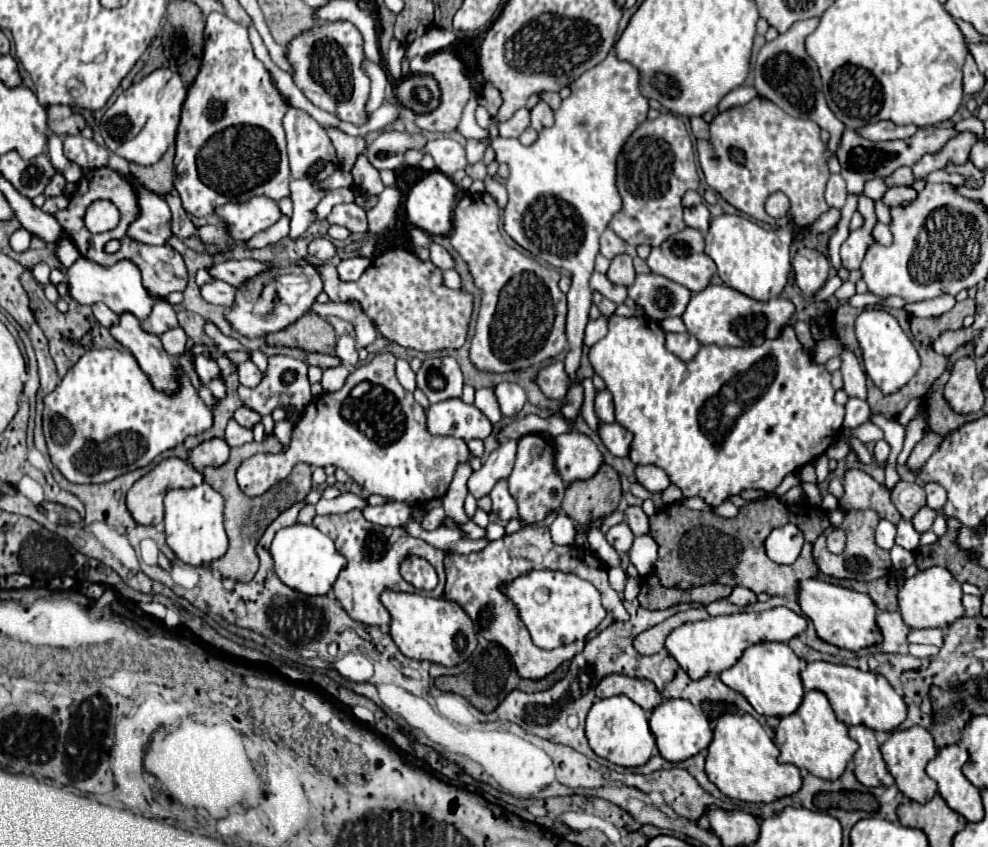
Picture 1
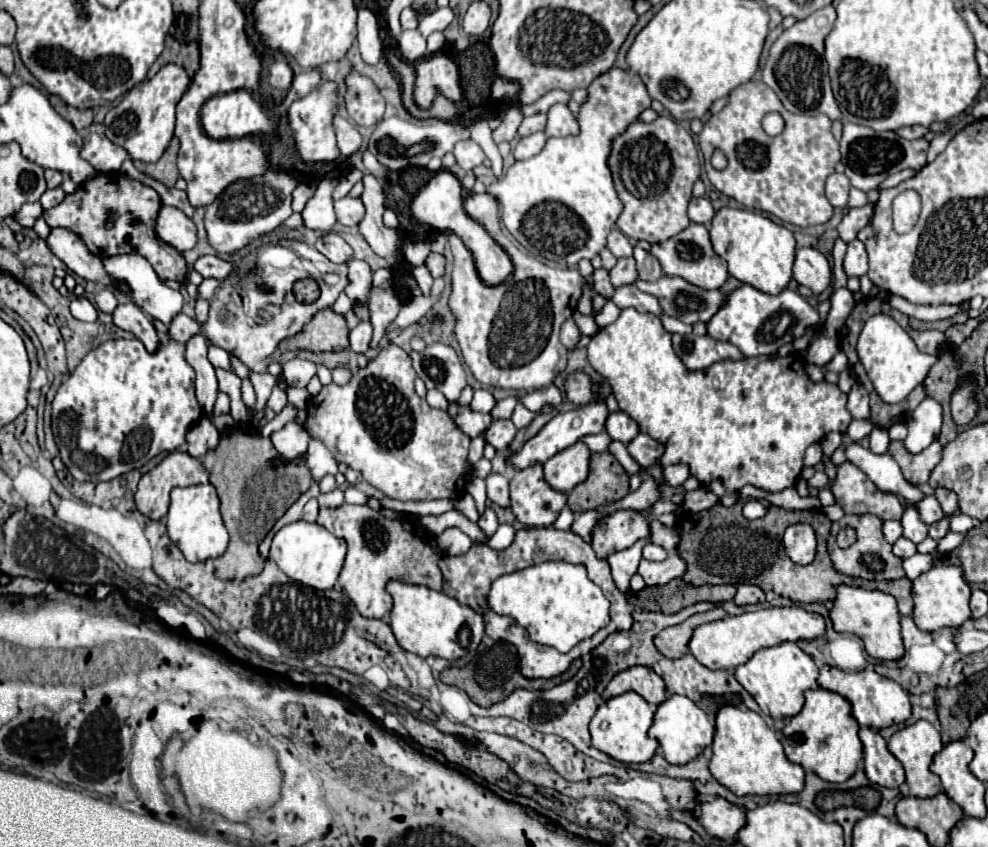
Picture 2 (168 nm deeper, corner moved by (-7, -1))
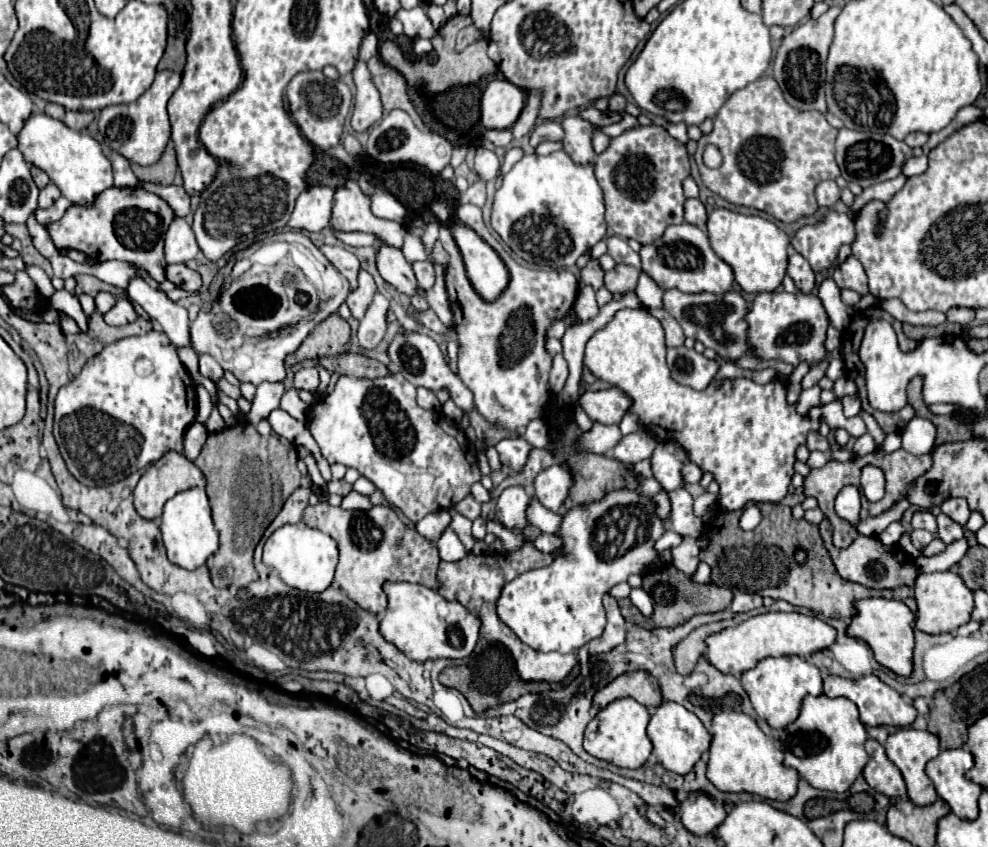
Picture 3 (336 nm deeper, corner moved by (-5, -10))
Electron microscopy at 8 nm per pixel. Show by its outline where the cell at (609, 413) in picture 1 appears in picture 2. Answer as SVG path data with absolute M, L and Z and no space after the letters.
M616 411L616 413L608 415L608 419L606 419L606 431L608 431L608 435L612 439L628 443L630 439L634 439L638 435L638 425L624 411Z

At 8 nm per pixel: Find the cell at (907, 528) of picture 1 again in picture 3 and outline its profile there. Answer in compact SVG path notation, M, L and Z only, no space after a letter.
M914 530L910 536L912 536L912 544L914 544L918 550L926 548L926 546L934 540L934 536L932 536L928 530Z

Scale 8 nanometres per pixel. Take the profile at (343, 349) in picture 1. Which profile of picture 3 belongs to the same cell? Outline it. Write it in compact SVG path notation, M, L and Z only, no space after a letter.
M376 292L366 316L360 320L360 328L358 328L358 342L364 350L374 350L380 340L386 334L386 314L390 310L390 302L388 298L384 298L380 292Z

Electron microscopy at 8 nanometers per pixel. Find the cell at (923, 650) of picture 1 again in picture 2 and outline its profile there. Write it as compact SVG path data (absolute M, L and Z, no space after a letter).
M940 629L940 631L934 631L934 645L940 647L944 653L954 653L956 651L956 645L952 641L952 629Z

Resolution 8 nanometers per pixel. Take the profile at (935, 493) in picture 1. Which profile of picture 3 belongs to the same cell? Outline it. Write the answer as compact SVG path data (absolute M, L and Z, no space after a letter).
M950 498L950 500L946 500L942 506L942 512L946 514L946 516L950 516L956 524L960 524L960 526L966 526L966 522L968 522L968 518L970 518L970 508L968 508L968 502L964 500L964 498Z

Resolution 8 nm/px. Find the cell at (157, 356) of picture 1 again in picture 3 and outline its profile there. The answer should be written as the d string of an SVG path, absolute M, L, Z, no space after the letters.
M118 298L116 304L104 314L104 322L110 326L122 326L124 322L134 322L136 320L136 312L130 300L126 298Z

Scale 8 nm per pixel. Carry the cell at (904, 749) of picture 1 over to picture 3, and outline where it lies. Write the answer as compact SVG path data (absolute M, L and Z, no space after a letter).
M902 728L902 730L896 730L894 734L888 736L884 748L886 748L888 758L900 768L900 772L902 772L902 776L904 776L904 782L906 782L906 786L908 786L908 796L910 796L910 800L912 800L914 804L918 804L918 806L932 804L932 802L938 798L938 794L936 794L936 790L934 790L932 780L926 776L924 766L926 766L928 760L932 760L934 756L940 754L940 750L938 750L938 736L930 734L928 730Z

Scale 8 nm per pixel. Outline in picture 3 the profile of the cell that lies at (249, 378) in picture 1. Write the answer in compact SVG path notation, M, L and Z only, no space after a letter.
M264 382L264 384L260 384L258 386L258 392L254 396L252 408L246 414L246 420L252 426L256 426L260 420L268 418L270 412L280 406L280 398L282 398L284 390L286 390L284 382Z

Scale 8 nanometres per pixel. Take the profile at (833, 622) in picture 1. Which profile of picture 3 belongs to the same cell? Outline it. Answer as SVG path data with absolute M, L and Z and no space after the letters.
M868 598L856 602L858 614L852 618L848 626L848 636L864 640L874 656L884 668L892 670L898 676L910 676L914 670L912 652L914 652L914 620L916 614L900 600L886 600L886 598Z

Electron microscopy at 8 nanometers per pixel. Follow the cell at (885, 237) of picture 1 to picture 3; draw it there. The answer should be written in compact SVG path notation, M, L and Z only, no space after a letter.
M830 210L822 222L806 224L792 236L792 248L802 254L814 272L828 270L842 244L854 242L854 220L848 214Z

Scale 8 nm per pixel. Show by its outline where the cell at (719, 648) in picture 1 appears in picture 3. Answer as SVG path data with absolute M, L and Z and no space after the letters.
M766 612L754 616L734 628L708 636L706 658L724 674L742 674L754 668L762 658L768 656L808 656L832 646L836 640L836 628L814 616L798 612Z

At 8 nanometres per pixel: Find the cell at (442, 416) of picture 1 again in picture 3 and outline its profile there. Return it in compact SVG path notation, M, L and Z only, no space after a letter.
M504 438L496 444L496 450L500 454L502 464L510 466L514 472L522 472L528 454L532 452L532 444L528 444L524 438Z

